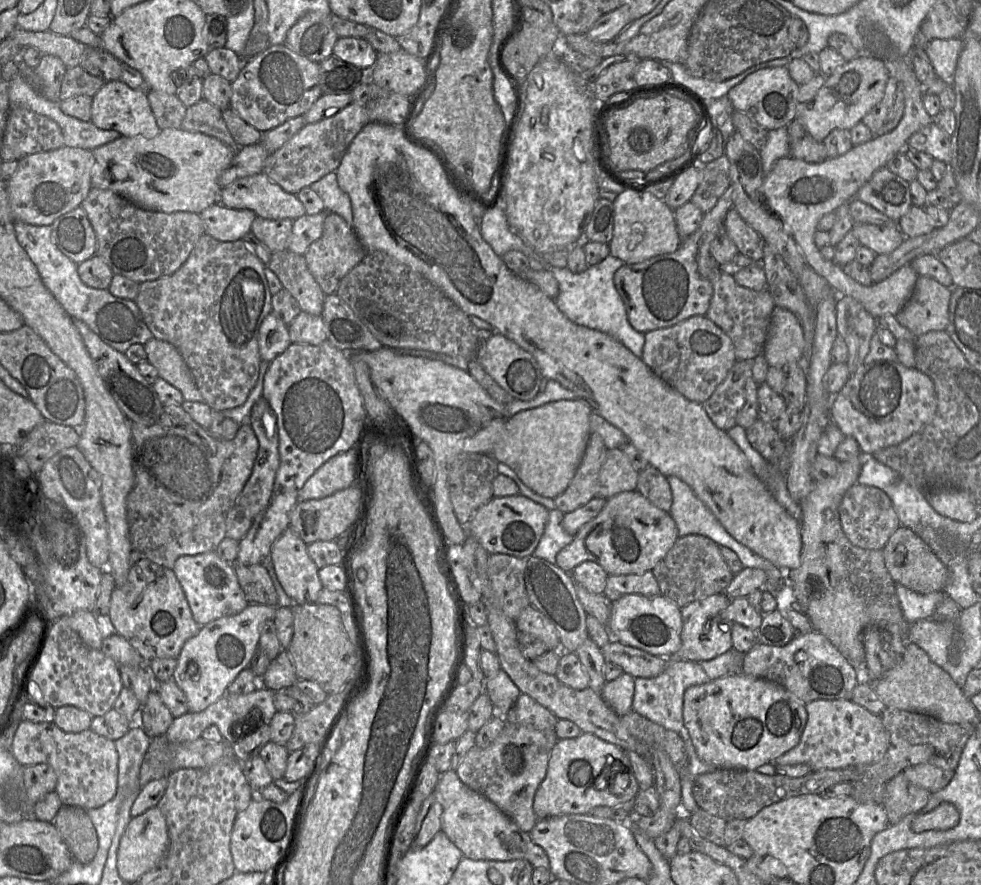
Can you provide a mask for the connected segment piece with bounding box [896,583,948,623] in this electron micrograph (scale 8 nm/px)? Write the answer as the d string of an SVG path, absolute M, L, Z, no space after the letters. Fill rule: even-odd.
M896 583L903 616L908 623L932 618L937 606L948 597L944 591L921 594Z

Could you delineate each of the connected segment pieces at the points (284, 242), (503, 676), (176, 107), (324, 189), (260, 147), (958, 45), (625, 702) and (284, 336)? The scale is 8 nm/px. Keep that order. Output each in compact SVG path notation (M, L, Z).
M256 217L250 232L272 253L288 250L293 222L294 220L290 218L273 220Z
M502 669L491 679L486 679L484 692L488 695L496 715L505 715L514 705L521 691Z
M148 90L148 102L159 129L181 128L186 107L176 94L166 94L160 91Z
M335 172L329 173L310 185L323 200L325 211L341 216L352 225L353 212L349 196L339 187Z
M261 141L240 147L230 165L221 174L219 185L224 188L240 178L261 173L268 156L269 153Z
M961 37L951 39L936 38L927 43L925 52L937 77L952 83L962 48L963 40Z
M623 673L603 686L602 698L619 716L632 711L634 683L633 676Z
M271 312L260 325L258 343L261 360L270 363L291 344L288 326Z

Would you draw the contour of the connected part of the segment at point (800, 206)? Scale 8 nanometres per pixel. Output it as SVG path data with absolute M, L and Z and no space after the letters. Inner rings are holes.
M873 31L866 35L865 53L881 58L889 77L894 77L902 88L904 113L898 125L889 133L874 135L870 141L853 146L845 154L827 158L820 163L807 163L791 156L781 158L764 177L761 187L764 205L787 227L806 263L825 278L837 294L840 283L846 282L846 274L841 266L821 255L814 241L817 222L825 214L834 212L840 205L855 198L859 189L875 171L885 167L895 154L906 149L908 139L913 133L935 121L924 108L921 82L917 79L909 58L894 53L887 36L882 31Z

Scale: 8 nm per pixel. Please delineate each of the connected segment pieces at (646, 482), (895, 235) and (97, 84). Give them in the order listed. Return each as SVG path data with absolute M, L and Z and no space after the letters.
M647 465L638 472L636 490L657 508L669 512L672 494L667 478L655 467Z
M859 223L852 230L860 245L871 249L876 255L891 253L905 238L896 224L878 226Z
M80 65L67 68L60 88L60 100L75 96L93 97L106 82L87 73Z

